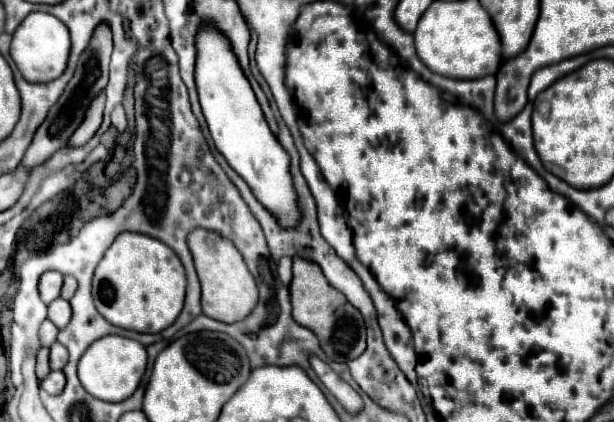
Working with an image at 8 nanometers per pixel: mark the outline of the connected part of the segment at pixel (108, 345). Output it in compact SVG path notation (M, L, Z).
M106 335L98 341L94 341L88 351L82 355L78 363L78 377L84 389L102 399L102 401L124 401L128 399L140 385L142 375L146 371L148 355L146 347L134 339L120 337L120 335Z

